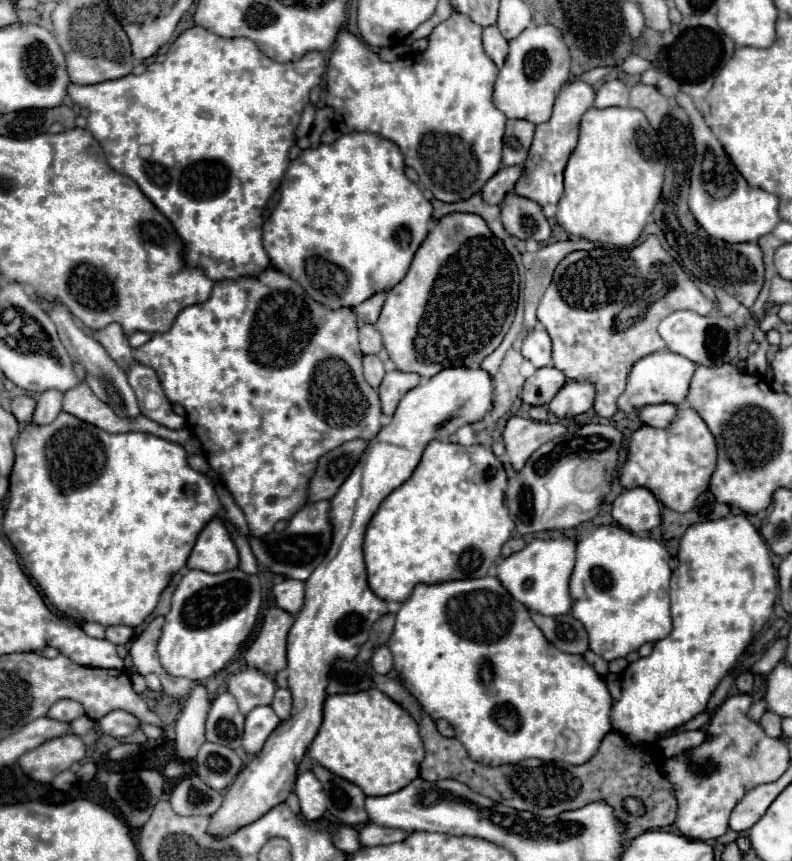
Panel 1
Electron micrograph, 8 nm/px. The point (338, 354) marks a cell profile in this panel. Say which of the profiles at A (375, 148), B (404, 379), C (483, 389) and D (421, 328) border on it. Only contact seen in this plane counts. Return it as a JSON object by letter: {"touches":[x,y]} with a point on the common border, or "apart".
{"A":{"touches":[307,292]},"B":{"touches":[380,403]},"C":{"touches":[377,433]},"D":"apart"}

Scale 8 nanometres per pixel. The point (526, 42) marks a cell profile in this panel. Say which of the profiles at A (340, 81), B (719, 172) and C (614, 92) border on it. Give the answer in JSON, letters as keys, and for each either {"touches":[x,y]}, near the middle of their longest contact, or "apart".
{"A":{"touches":[492,97]},"B":"apart","C":"apart"}

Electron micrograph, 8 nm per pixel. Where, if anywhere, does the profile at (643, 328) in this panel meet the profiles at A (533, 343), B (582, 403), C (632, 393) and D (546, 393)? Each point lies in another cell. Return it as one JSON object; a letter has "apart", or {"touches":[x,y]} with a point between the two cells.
{"A":{"touches":[551,345]},"B":{"touches":[587,382]},"C":{"touches":[628,374]},"D":{"touches":[561,372]}}

